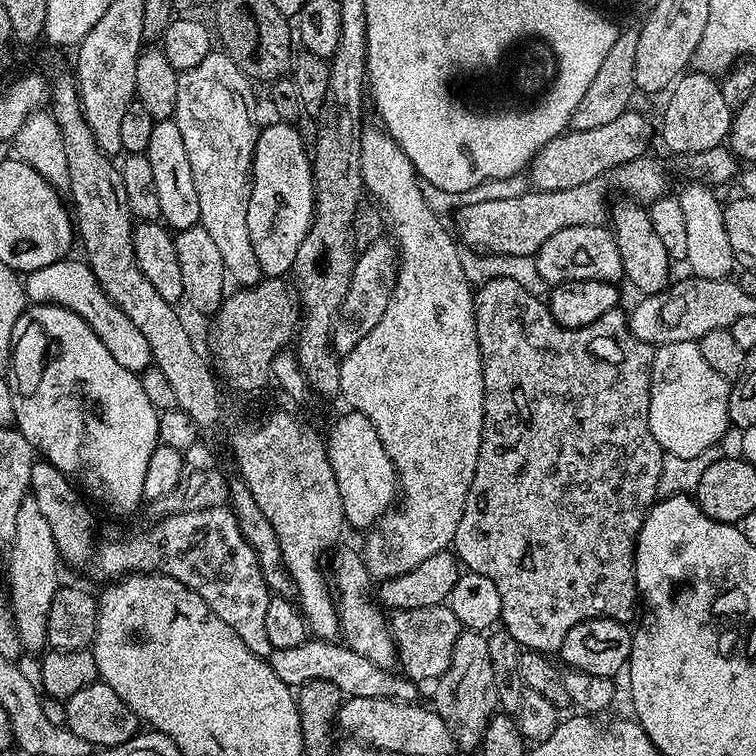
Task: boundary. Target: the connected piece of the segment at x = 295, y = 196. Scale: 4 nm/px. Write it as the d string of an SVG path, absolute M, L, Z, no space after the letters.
M275 123L269 128L261 127L256 138L252 155L252 193L246 214L254 255L258 257L261 273L268 278L291 273L298 246L302 246L302 238L306 238L312 225L312 209L316 207L309 149L307 152L303 138L292 132L291 123Z

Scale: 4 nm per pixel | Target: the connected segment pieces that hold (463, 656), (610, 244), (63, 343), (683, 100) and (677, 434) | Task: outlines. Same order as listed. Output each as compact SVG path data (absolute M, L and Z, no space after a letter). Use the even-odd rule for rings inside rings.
M461 631L454 644L454 654L450 666L435 681L436 701L434 707L438 715L450 726L452 737L461 749L479 749L486 726L492 716L497 715L500 699L498 686L494 686L494 666L490 662L488 636L482 632Z
M595 224L594 226L570 226L566 230L558 230L558 234L546 238L542 246L536 251L536 269L541 281L548 286L574 282L575 280L607 280L620 282L624 280L624 267L622 266L622 254L618 248L616 234L611 227Z
M62 309L60 312L44 312L44 316L36 316L36 324L16 324L16 334L12 346L12 355L10 357L10 383L12 385L12 393L14 394L14 410L16 411L16 428L30 441L33 449L40 452L47 463L54 465L61 474L67 476L69 480L75 482L85 493L89 492L94 499L100 504L105 504L108 508L113 508L116 512L132 512L144 500L144 483L146 482L146 466L150 466L150 456L154 454L156 445L160 439L159 436L159 420L161 413L150 402L150 398L146 398L145 392L142 390L142 382L137 373L126 370L122 366L118 366L118 362L114 362L111 356L101 355L100 340L90 330L90 326L82 318L78 318L78 314L74 314L70 310ZM96 355L101 355L101 360L96 361ZM76 368L84 368L84 372L88 372L88 376L92 376L92 372L96 372L96 384L100 384L100 392L96 392L96 408L100 408L100 436L88 436L88 428L84 428L84 436L76 436L76 428L64 428L64 416L76 416L76 412L68 412L68 404L64 404L64 408L60 408L60 392L56 392L56 384L60 384L60 376L76 376Z
M689 71L671 85L667 96L668 105L664 108L664 121L661 122L660 128L658 124L658 136L660 134L670 151L687 154L710 150L729 139L734 109L726 106L726 98L722 98L720 80L715 75Z
M697 341L674 342L673 344L662 344L655 349L652 357L652 385L650 386L650 410L648 421L650 422L650 434L658 442L658 446L665 453L678 458L694 458L706 450L717 447L720 439L730 429L728 418L728 394L730 382L706 358L702 358L702 350Z

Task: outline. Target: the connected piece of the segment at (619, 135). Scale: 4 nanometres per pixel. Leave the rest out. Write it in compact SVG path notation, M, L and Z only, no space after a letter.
M635 110L623 112L604 126L593 130L578 131L573 129L555 136L539 151L528 168L531 184L537 191L553 192L556 189L570 189L580 186L582 182L592 181L605 175L618 165L637 160L645 155L648 140L654 134L654 128L648 124L646 117Z

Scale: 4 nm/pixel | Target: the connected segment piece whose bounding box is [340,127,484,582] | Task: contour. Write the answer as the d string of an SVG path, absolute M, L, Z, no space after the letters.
M379 127L376 128L363 129L360 132L362 182L365 193L375 201L380 211L384 213L387 231L396 245L398 253L396 285L394 286L394 294L386 306L386 314L382 314L382 318L378 318L378 326L374 326L374 330L370 330L370 334L366 334L366 338L362 338L362 342L358 342L358 346L354 346L354 350L350 350L350 354L346 354L340 360L340 396L348 403L347 407L351 411L361 412L366 414L366 418L370 418L374 430L378 430L378 438L382 438L382 446L386 446L386 454L390 454L396 467L402 503L395 510L380 517L378 521L380 533L372 530L365 535L369 536L364 540L364 556L362 555L364 571L373 581L383 582L414 570L414 566L422 566L422 562L426 562L426 558L430 558L430 554L438 554L451 545L454 534L458 530L458 522L462 518L466 494L474 482L474 474L478 466L478 450L484 437L484 367L482 366L478 334L476 333L474 284L471 284L473 281L470 279L465 257L463 255L460 257L461 245L450 228L450 233L448 233L447 226L443 224L445 221L435 212L432 212L430 205L427 204L427 199L423 197L421 181L416 175L416 168L410 162L410 158L405 154L403 148L388 135L387 131L381 130Z

